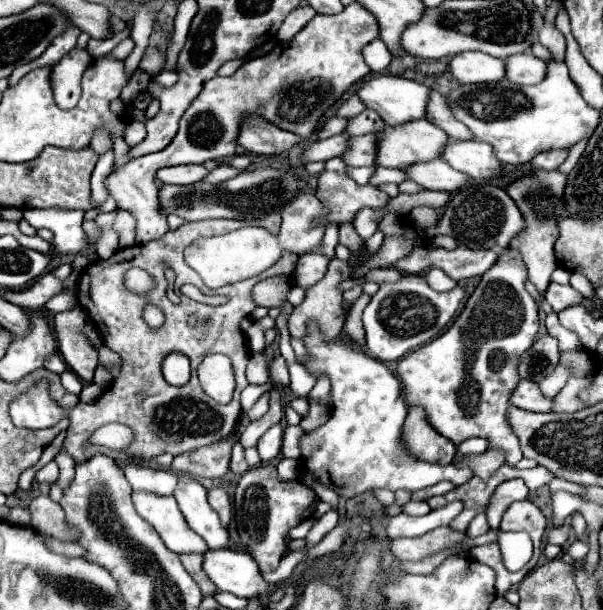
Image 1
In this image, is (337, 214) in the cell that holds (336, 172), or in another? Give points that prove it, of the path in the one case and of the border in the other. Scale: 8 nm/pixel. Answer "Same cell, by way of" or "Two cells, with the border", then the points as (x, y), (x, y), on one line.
Same cell, by way of (335, 193)

